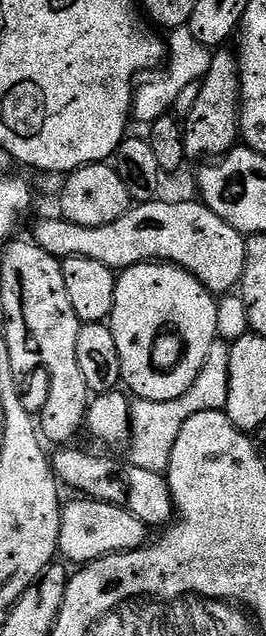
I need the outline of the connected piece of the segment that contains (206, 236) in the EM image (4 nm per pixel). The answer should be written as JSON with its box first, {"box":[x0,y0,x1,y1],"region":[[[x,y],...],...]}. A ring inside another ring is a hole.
{"box":[31,199,246,293],"region":[[[165,199],[130,207],[123,218],[115,218],[107,226],[79,226],[64,218],[41,220],[34,226],[31,240],[59,261],[91,258],[114,270],[164,262],[187,270],[211,293],[232,293],[245,273],[246,237],[235,226],[223,222],[204,202]]]}

